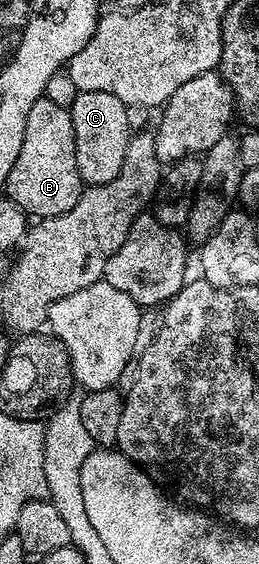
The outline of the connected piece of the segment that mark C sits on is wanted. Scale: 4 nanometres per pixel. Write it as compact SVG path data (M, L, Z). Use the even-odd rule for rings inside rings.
M89 90L80 92L75 96L69 109L73 122L73 134L75 135L75 149L77 150L77 170L84 185L108 184L121 174L121 166L125 164L125 154L131 145L133 129L128 105L117 98L117 94L105 94L105 90Z

